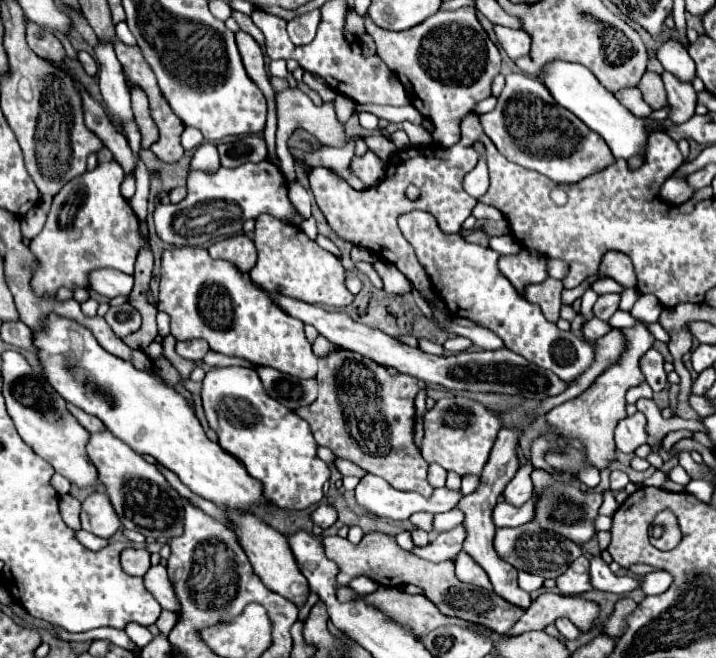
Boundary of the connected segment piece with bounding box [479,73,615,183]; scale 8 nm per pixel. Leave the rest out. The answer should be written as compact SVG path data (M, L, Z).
M511 73L505 79L507 83L499 95L497 107L479 115L479 119L487 137L509 161L533 169L557 183L575 183L615 161L605 141L589 127L581 125L579 117L573 117L569 109L561 109L537 77Z

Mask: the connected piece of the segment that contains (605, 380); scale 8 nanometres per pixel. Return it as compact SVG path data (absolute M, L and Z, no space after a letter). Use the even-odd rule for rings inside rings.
M635 325L623 331L627 341L629 341L629 349L621 355L621 359L609 367L603 375L597 377L597 381L579 397L565 401L557 407L553 407L547 413L547 421L551 423L551 435L563 435L569 437L573 443L577 443L577 447L585 449L589 463L593 463L597 469L603 469L609 461L615 459L615 443L613 443L613 429L617 425L619 419L627 417L625 413L625 391L633 385L639 385L643 381L643 375L639 371L639 357L651 349L653 345L653 335L647 331L645 325Z

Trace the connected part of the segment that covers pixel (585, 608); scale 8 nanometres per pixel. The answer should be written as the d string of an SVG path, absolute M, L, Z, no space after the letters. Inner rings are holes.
M543 593L539 595L525 615L515 623L515 627L509 631L509 635L519 635L525 631L545 629L547 625L555 623L557 617L567 617L581 633L589 633L593 629L593 621L599 617L601 607L595 601L589 601L585 597L573 595L557 595L557 593Z

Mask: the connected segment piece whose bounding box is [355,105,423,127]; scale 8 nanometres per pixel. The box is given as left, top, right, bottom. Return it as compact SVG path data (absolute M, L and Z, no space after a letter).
M357 105L355 111L371 111L375 113L379 119L385 119L388 122L399 124L404 121L411 121L415 125L423 127L423 117L421 113L417 113L417 109L413 109L413 105L407 107L375 107L375 105Z

